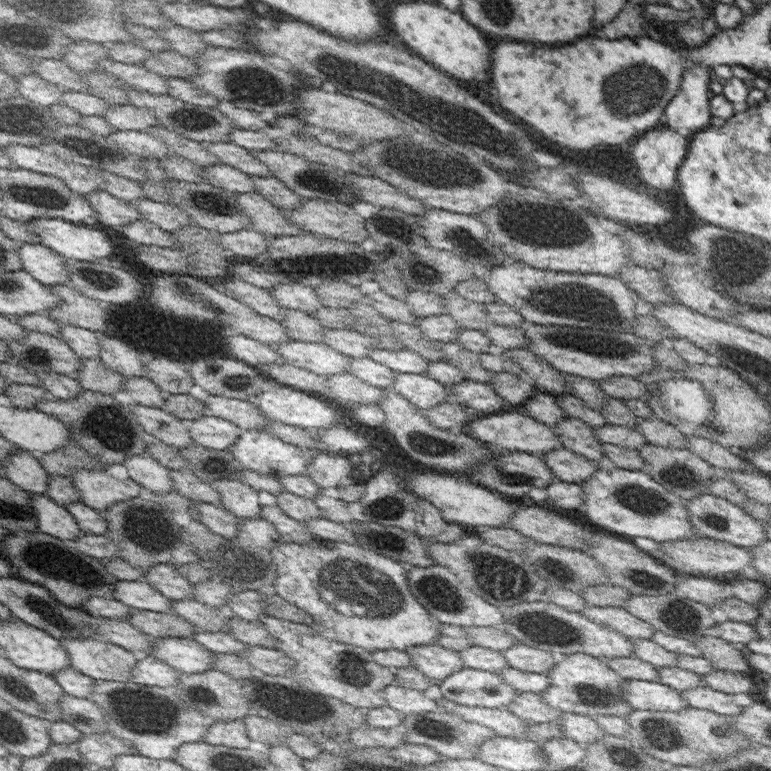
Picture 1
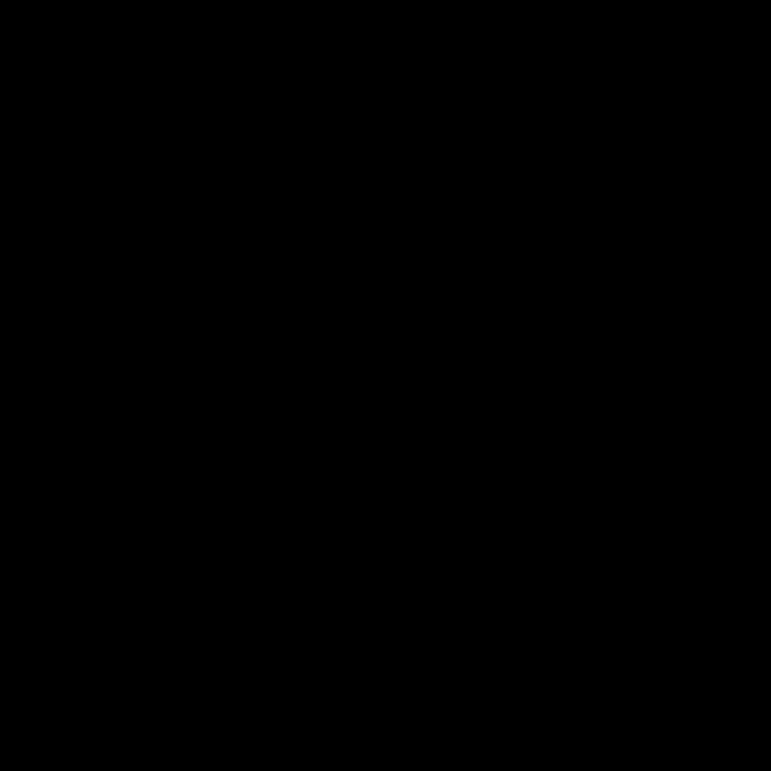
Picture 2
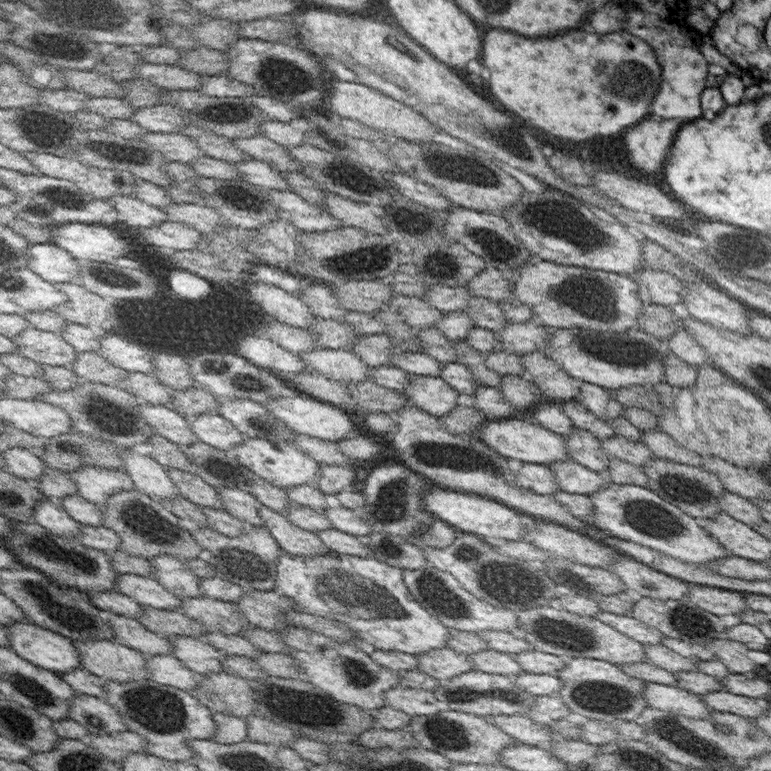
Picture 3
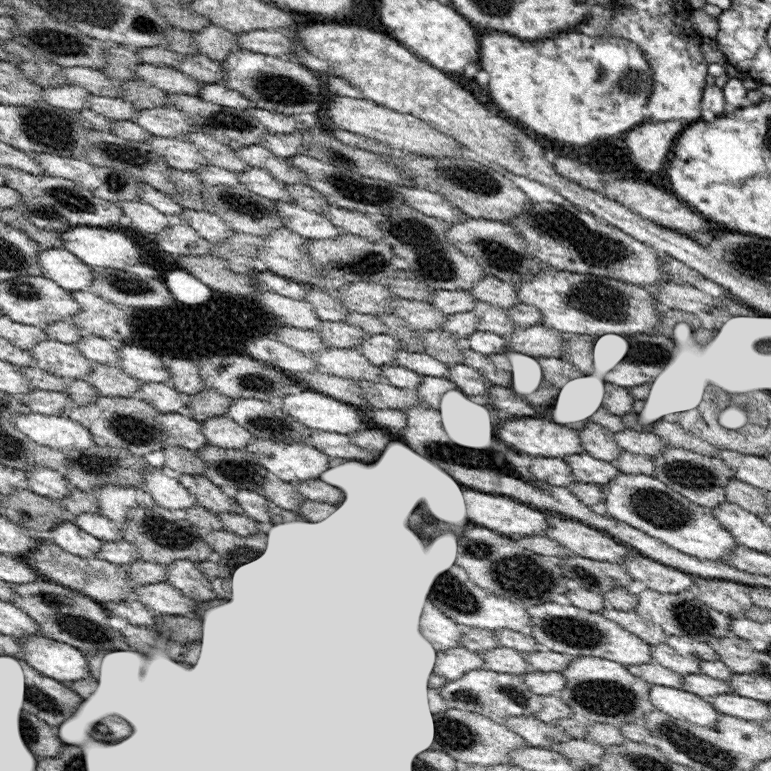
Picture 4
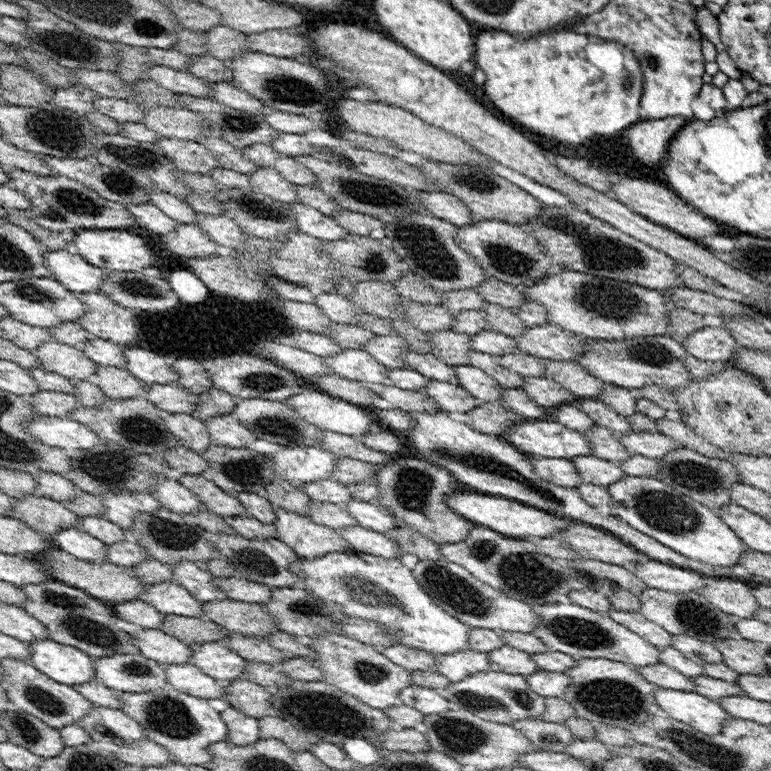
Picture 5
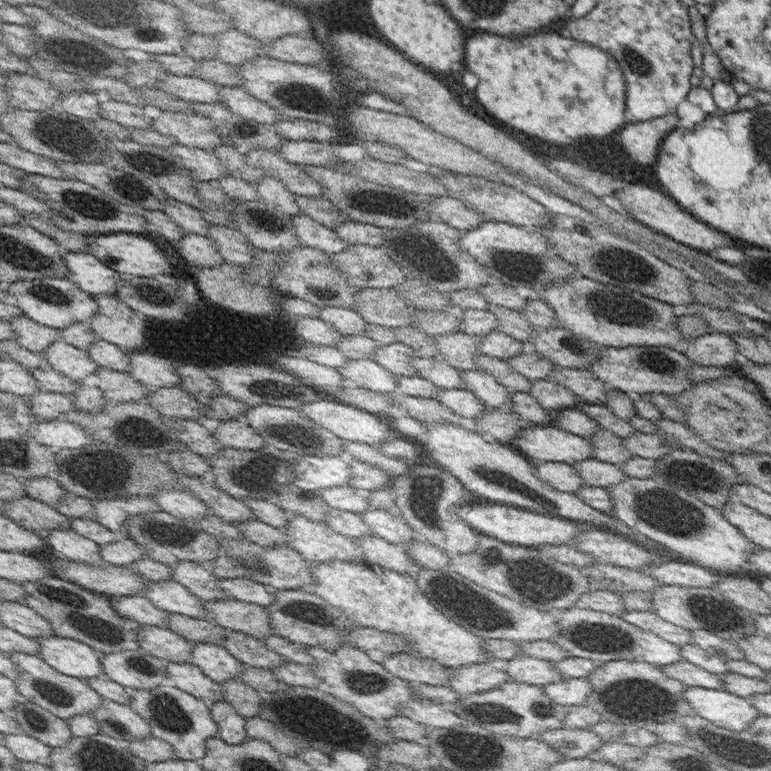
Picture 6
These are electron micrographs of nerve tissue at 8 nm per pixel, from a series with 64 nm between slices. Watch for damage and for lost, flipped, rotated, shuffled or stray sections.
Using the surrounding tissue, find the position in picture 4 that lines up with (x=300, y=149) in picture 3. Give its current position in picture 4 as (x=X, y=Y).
(x=291, y=159)

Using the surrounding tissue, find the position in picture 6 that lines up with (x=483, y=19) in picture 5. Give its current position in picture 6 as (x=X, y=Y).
(x=476, y=24)

